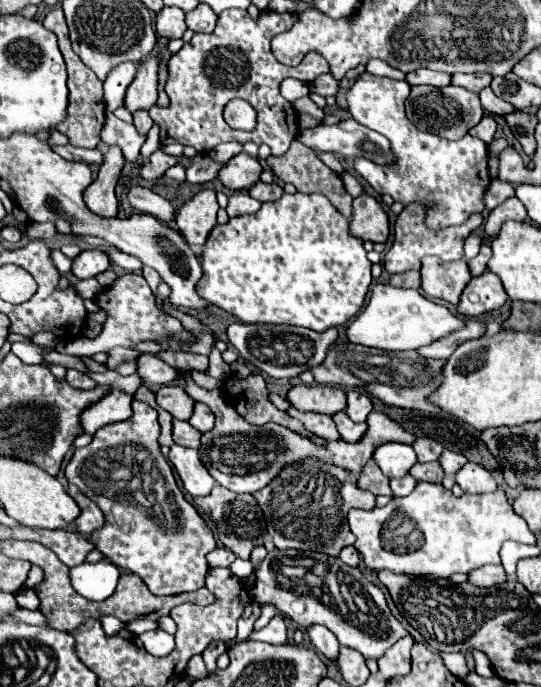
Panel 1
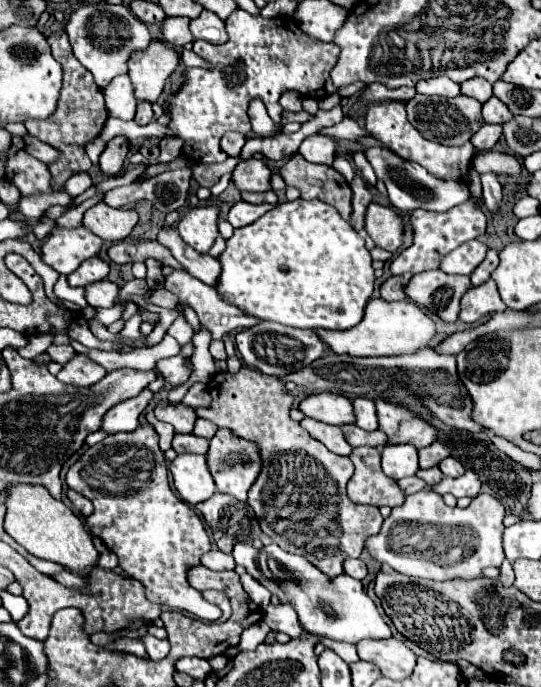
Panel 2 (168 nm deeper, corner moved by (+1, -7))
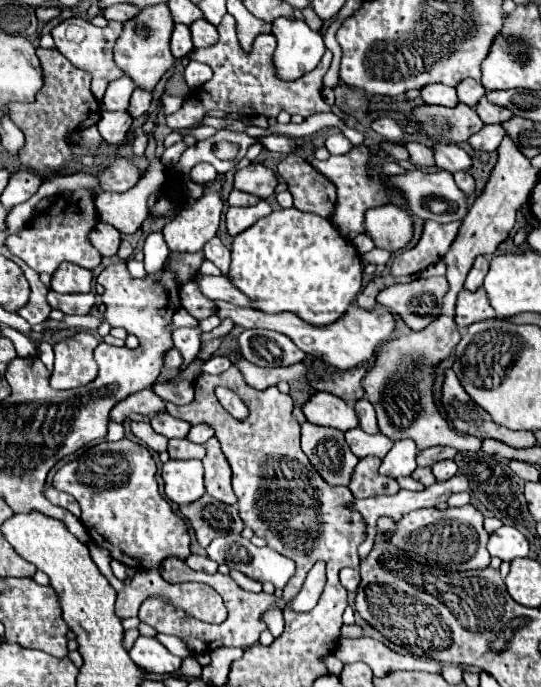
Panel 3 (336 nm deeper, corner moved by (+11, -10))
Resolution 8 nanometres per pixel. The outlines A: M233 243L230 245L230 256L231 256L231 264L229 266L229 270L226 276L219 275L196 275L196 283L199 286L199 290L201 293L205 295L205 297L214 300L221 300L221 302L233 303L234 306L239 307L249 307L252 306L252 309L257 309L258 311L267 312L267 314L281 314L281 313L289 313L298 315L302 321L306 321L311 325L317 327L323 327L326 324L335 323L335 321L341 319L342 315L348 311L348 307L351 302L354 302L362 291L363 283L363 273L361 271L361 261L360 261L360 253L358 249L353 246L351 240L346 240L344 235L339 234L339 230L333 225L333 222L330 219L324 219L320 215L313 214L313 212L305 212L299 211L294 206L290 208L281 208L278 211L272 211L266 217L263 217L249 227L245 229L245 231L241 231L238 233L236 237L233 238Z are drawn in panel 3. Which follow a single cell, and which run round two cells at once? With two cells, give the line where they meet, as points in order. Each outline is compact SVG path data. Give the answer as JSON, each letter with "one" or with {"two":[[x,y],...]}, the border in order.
{"A":{"two":[[226,276],[248,299],[251,305]]}}

